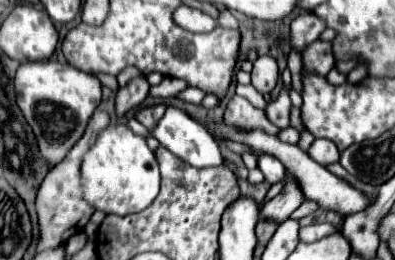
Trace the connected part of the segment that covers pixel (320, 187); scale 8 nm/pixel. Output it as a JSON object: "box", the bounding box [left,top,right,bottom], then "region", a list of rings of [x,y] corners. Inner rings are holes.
{"box":[215,125,369,215],"region":[[[215,125],[215,131],[217,131],[219,135],[225,135],[225,137],[229,137],[229,139],[233,139],[233,141],[247,143],[247,145],[251,145],[251,147],[257,149],[257,151],[263,151],[263,153],[269,153],[269,155],[277,157],[277,159],[285,165],[285,169],[297,179],[297,183],[301,185],[305,197],[317,201],[317,203],[319,203],[321,207],[325,207],[325,209],[333,209],[333,211],[341,213],[341,215],[351,215],[351,213],[359,213],[361,209],[369,207],[367,197],[365,197],[361,191],[353,189],[349,183],[345,183],[345,181],[339,179],[337,175],[329,173],[329,171],[327,171],[325,167],[321,167],[319,163],[315,163],[315,161],[313,161],[305,151],[301,151],[297,145],[283,143],[283,141],[279,141],[275,135],[267,135],[267,133],[261,133],[261,131],[253,131],[253,133],[233,131],[233,129],[227,129],[227,125]]]}

